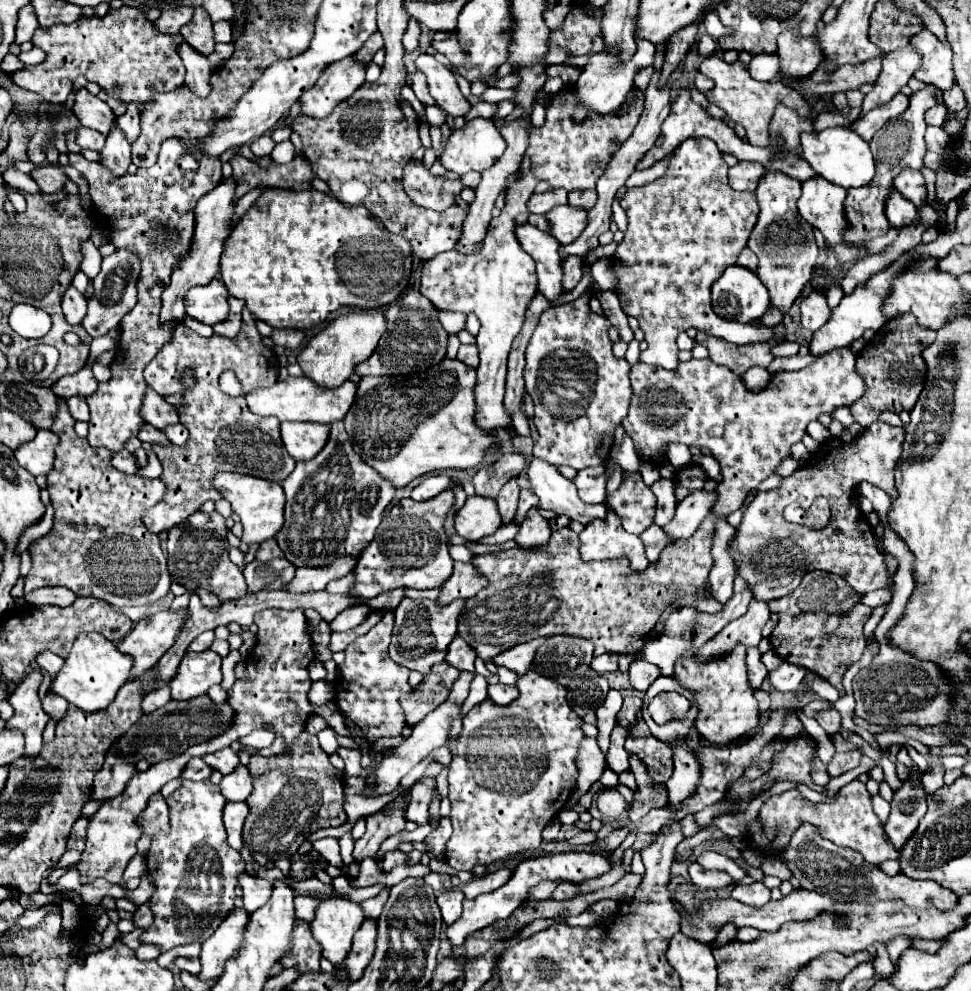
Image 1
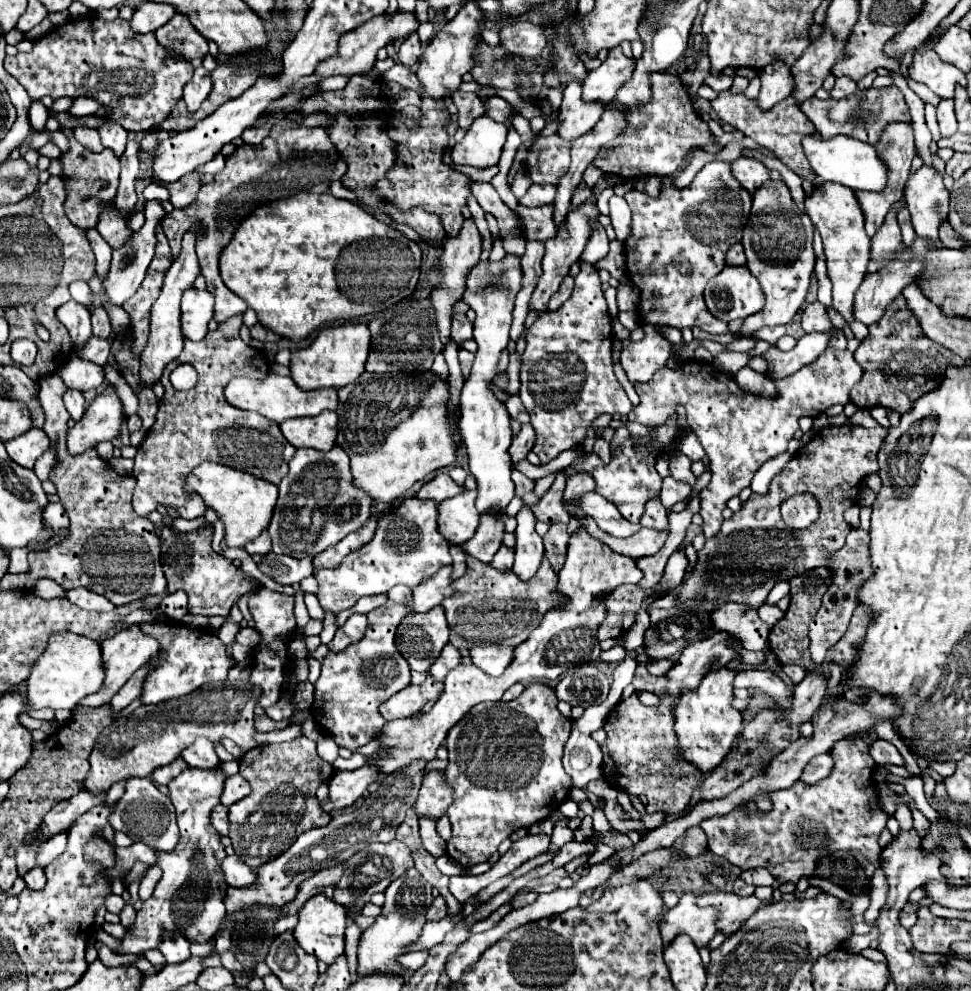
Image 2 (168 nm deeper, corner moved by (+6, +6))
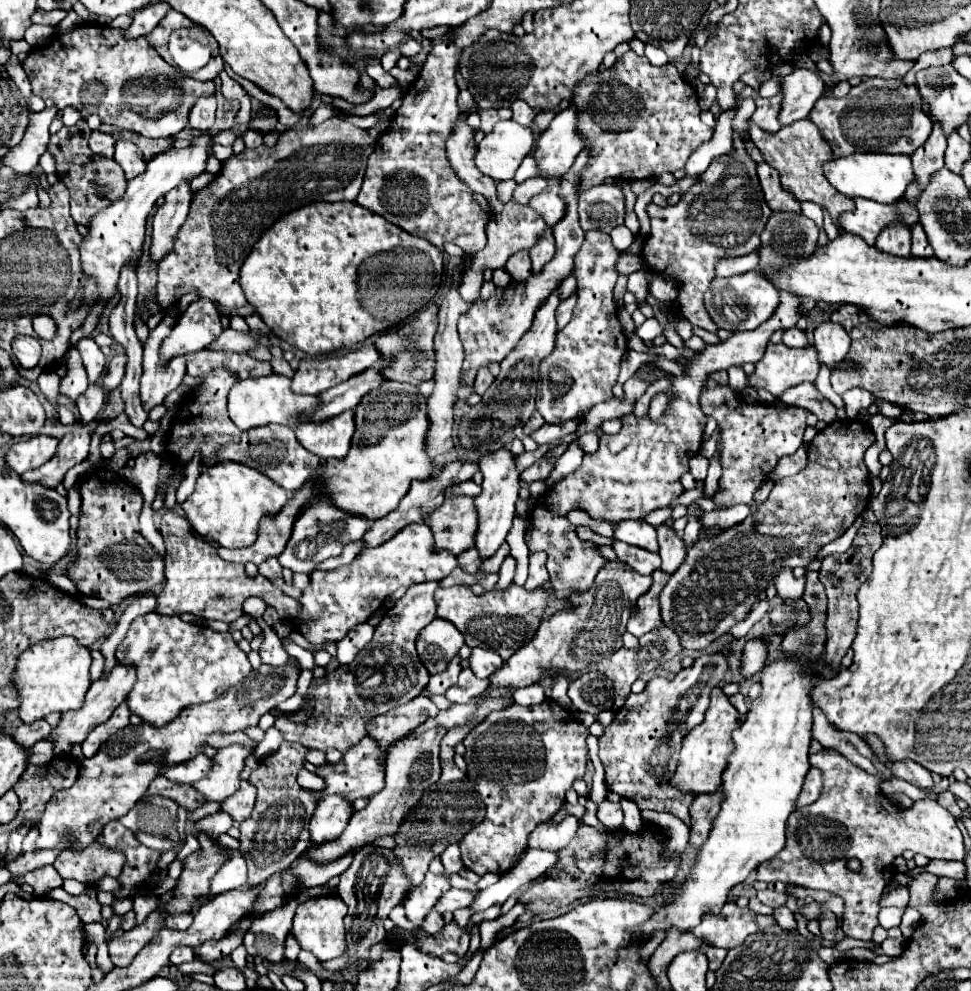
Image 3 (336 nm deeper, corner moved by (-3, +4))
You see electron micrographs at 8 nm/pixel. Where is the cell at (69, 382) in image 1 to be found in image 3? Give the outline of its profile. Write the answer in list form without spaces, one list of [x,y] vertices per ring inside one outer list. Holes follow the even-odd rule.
[[[126,353],[122,355],[114,355],[112,357],[112,365],[108,367],[108,373],[104,373],[104,387],[106,389],[116,389],[124,377],[124,371],[126,371]]]

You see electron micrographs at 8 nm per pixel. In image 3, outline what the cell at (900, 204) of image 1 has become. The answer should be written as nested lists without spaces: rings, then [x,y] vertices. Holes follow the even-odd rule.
[[[920,223],[912,227],[912,257],[934,257],[934,251],[930,249],[930,243]]]

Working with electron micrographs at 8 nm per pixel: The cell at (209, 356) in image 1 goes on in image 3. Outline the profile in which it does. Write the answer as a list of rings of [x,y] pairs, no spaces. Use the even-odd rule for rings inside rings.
[[[198,351],[190,353],[186,357],[188,375],[200,377],[202,385],[194,391],[194,395],[180,407],[178,421],[174,423],[170,435],[168,435],[168,451],[178,457],[178,461],[188,463],[192,459],[192,453],[196,449],[202,449],[202,457],[208,465],[218,463],[220,459],[232,459],[238,463],[244,463],[248,467],[258,469],[266,477],[270,477],[274,483],[284,487],[286,491],[300,489],[316,471],[316,467],[322,463],[316,455],[308,453],[298,439],[294,437],[294,431],[286,425],[266,425],[256,427],[250,431],[240,431],[232,421],[228,413],[228,391],[236,381],[248,379],[248,377],[260,377],[270,375],[270,363],[256,361],[248,357],[246,353],[226,353],[226,351]]]

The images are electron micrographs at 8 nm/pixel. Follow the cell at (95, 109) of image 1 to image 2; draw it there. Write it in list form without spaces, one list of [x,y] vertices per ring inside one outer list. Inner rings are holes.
[[[105,119],[103,125],[97,127],[103,147],[109,147],[115,151],[115,155],[121,155],[125,151],[125,143],[127,143],[127,131],[113,119]]]

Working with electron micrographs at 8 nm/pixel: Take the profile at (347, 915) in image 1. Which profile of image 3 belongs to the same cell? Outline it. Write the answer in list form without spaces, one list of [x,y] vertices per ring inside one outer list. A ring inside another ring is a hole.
[[[312,897],[298,905],[290,935],[296,937],[304,951],[310,951],[318,961],[328,961],[346,951],[346,929],[344,929],[346,903],[340,897]]]

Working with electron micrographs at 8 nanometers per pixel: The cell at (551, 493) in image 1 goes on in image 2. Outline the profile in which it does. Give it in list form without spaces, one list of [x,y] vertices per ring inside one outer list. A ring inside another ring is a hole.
[[[587,493],[581,499],[577,499],[577,503],[561,501],[561,505],[575,519],[577,519],[577,515],[585,515],[585,517],[593,519],[605,533],[609,533],[613,537],[629,537],[641,529],[641,525],[633,525],[627,519],[623,519],[621,513],[617,511],[617,507],[597,493]]]

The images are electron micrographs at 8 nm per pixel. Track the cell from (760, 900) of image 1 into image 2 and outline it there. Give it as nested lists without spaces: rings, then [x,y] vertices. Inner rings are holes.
[[[711,891],[703,893],[699,897],[697,905],[699,907],[707,907],[707,905],[717,907],[719,909],[717,929],[721,933],[725,933],[727,937],[731,937],[755,913],[755,909],[759,907],[759,899],[755,895],[741,897],[741,895],[735,895],[729,891]]]

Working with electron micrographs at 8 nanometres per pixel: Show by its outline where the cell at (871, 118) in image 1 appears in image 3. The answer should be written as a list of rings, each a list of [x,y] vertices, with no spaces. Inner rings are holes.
[[[866,79],[858,87],[852,87],[848,97],[844,97],[844,99],[836,99],[836,97],[828,95],[828,97],[820,97],[816,103],[820,105],[820,109],[812,109],[810,119],[816,123],[816,127],[822,131],[824,137],[834,135],[834,141],[838,141],[838,143],[834,143],[828,137],[826,137],[826,141],[830,143],[834,155],[838,153],[836,157],[846,157],[850,153],[866,153],[868,141],[862,141],[860,145],[856,145],[856,141],[860,141],[866,133],[880,135],[878,131],[894,131],[894,135],[898,133],[898,135],[904,135],[906,139],[894,139],[890,145],[880,147],[880,149],[872,149],[872,151],[912,155],[914,149],[918,149],[920,145],[926,143],[926,139],[932,131],[930,117],[920,111],[918,87],[914,83],[908,85],[904,79]],[[916,113],[922,113],[922,117],[914,119]],[[912,121],[914,121],[914,125],[912,125]],[[908,135],[910,135],[910,139],[908,139]],[[842,137],[846,137],[846,139],[842,139]],[[856,149],[860,149],[860,151],[856,151]]]

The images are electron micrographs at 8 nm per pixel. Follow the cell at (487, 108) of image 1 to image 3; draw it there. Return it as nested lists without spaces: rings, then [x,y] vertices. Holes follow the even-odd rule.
[[[514,101],[514,105],[510,105],[510,109],[514,111],[512,119],[516,123],[520,123],[520,125],[530,125],[532,119],[540,113],[540,109],[534,109],[534,107],[530,107],[530,105],[522,103],[522,101]]]

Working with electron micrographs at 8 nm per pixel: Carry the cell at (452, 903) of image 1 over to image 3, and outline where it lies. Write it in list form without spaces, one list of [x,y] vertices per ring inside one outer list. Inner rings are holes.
[[[430,911],[430,913],[426,915],[426,921],[422,923],[420,929],[422,929],[426,935],[436,935],[438,931],[442,931],[442,927],[444,927],[442,915],[436,913],[436,911]]]

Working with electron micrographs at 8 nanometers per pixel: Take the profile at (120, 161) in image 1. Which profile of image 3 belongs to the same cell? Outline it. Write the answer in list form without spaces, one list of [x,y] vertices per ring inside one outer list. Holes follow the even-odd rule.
[[[78,121],[72,127],[62,127],[48,141],[48,153],[52,153],[52,157],[56,159],[56,173],[70,191],[72,219],[80,225],[88,225],[90,217],[94,217],[100,209],[108,207],[114,199],[122,197],[122,193],[126,191],[126,177],[122,169],[116,165],[114,159],[92,155],[88,147],[88,135],[88,125],[84,121]]]

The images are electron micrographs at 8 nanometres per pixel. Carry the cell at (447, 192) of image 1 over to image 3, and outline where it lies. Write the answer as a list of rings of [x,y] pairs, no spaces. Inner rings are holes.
[[[440,41],[432,45],[418,79],[404,93],[402,107],[396,111],[394,121],[388,123],[386,133],[380,135],[376,141],[376,151],[372,155],[374,157],[384,155],[388,159],[372,159],[370,155],[364,183],[356,203],[362,205],[364,209],[382,215],[386,221],[402,227],[404,231],[430,241],[436,247],[442,247],[444,243],[454,243],[462,247],[464,253],[476,253],[486,245],[486,221],[490,221],[492,217],[490,205],[486,205],[486,199],[476,199],[478,195],[470,193],[470,189],[466,189],[466,185],[458,181],[458,175],[454,173],[454,169],[450,169],[444,145],[460,115],[460,109],[456,105],[458,87],[454,79],[454,73],[458,71],[458,57],[460,49],[454,43]]]

